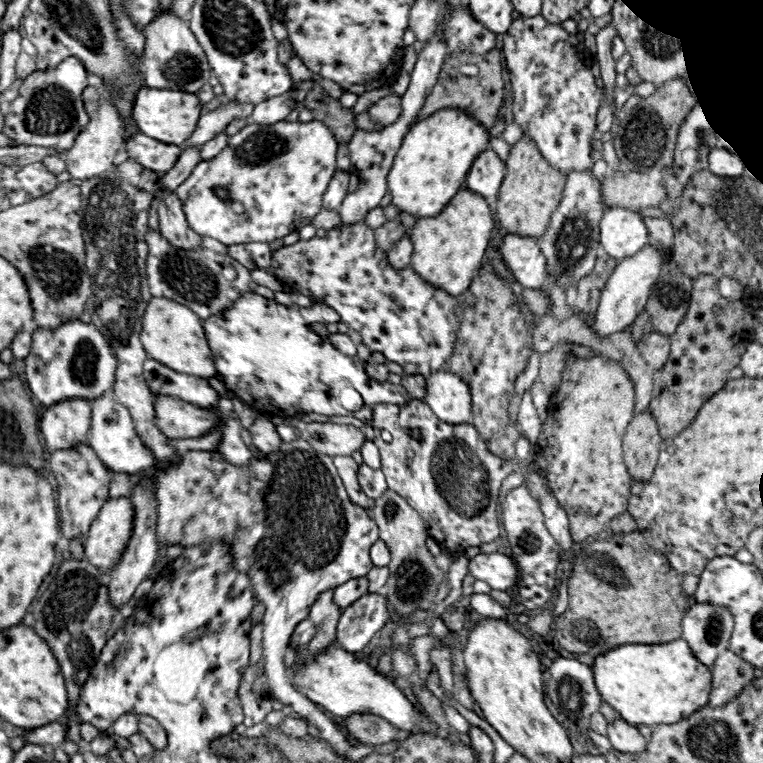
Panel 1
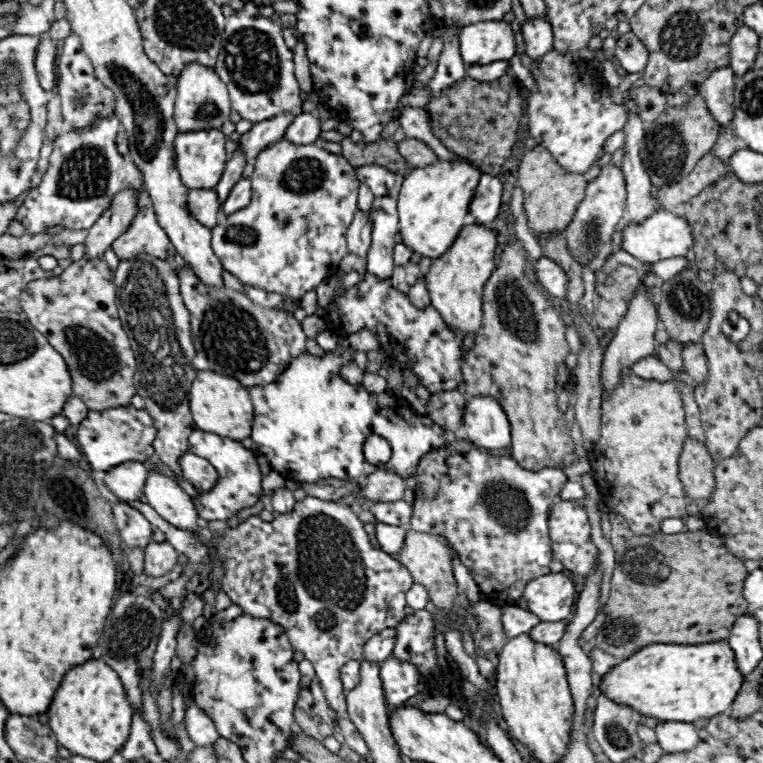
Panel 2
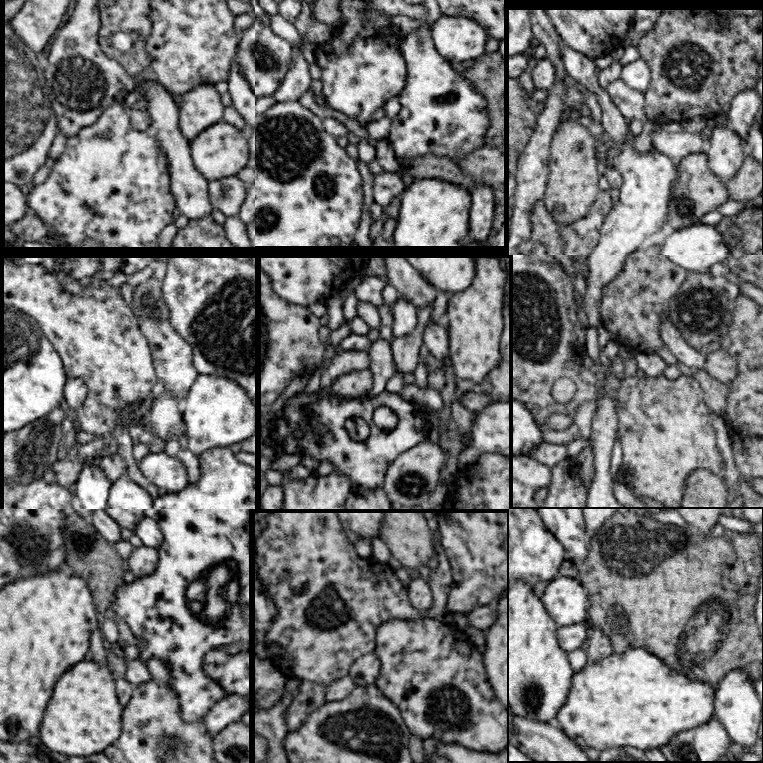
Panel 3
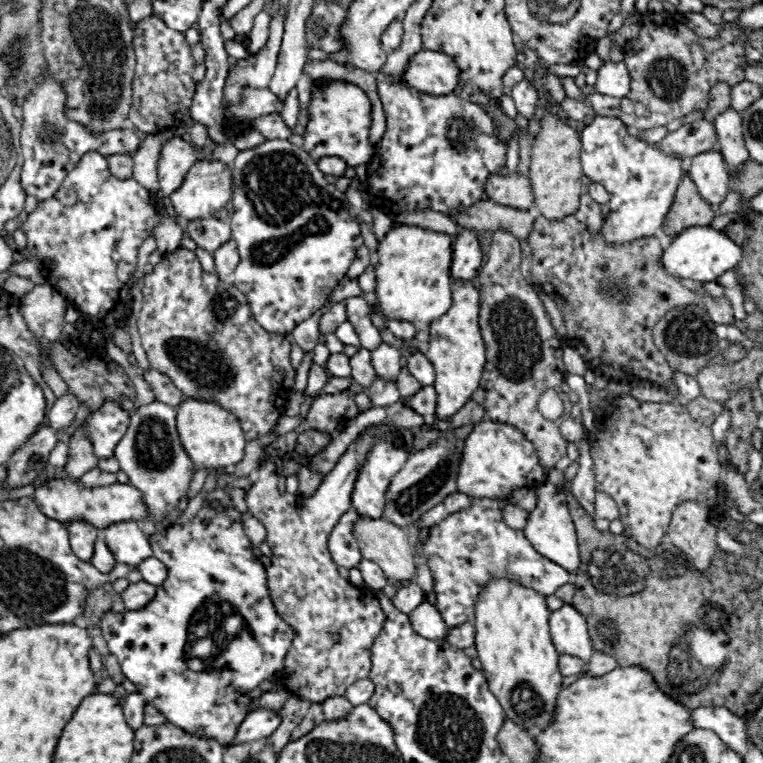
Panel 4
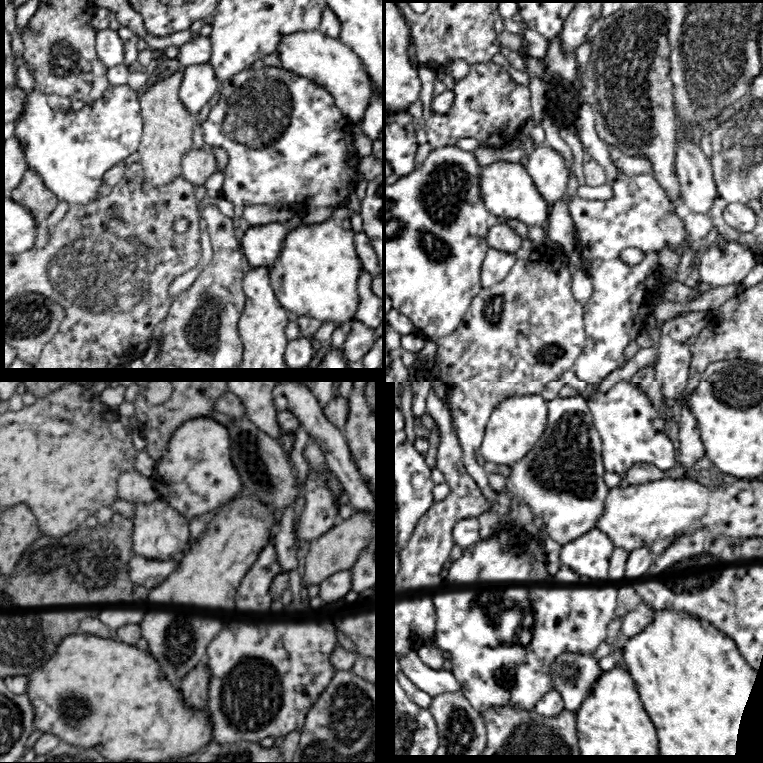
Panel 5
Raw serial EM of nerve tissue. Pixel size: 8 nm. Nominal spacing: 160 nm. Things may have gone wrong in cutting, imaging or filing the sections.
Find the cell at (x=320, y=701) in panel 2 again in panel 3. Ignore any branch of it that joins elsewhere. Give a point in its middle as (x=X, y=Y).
(x=309, y=695)

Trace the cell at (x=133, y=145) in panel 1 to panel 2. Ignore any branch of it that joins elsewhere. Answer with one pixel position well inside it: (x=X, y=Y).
(x=205, y=206)

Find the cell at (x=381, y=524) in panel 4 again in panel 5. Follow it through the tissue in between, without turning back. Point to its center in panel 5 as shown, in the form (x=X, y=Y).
(x=340, y=549)

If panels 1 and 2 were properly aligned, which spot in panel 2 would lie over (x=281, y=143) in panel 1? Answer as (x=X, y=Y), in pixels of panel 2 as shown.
(x=301, y=176)

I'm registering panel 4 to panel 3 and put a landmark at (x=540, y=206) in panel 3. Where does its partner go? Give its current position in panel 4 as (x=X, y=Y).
(x=522, y=217)

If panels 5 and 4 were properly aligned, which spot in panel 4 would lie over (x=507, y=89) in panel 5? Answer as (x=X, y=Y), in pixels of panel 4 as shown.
(x=219, y=88)

